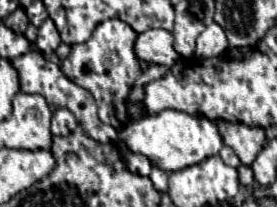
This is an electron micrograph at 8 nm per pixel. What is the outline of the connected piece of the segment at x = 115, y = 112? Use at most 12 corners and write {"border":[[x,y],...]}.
{"border":[[105,20],[71,46],[71,82],[93,94],[99,120],[123,130],[141,74],[137,32]]}

